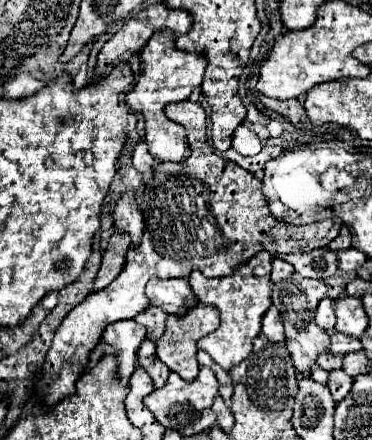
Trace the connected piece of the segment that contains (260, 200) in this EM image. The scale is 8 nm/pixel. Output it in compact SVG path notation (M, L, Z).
M223 155L219 173L153 173L141 197L145 217L141 245L127 251L125 265L113 283L87 295L79 307L73 307L69 315L65 315L55 331L41 377L35 381L37 403L43 407L51 409L65 395L75 391L75 381L109 323L133 319L149 307L145 285L151 277L189 277L191 271L203 271L205 277L227 277L259 251L281 255L327 247L343 225L341 219L323 219L295 227L273 219L267 211L261 181L233 161L225 161Z

